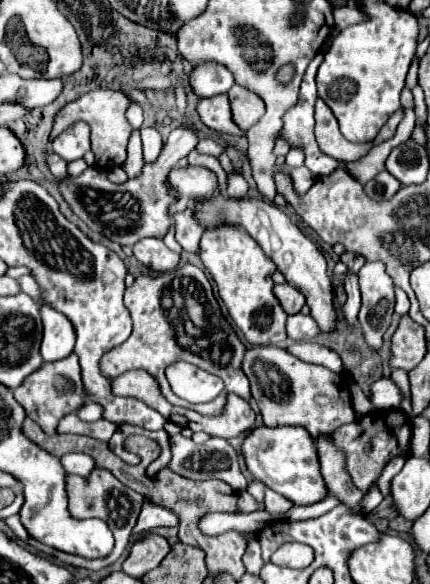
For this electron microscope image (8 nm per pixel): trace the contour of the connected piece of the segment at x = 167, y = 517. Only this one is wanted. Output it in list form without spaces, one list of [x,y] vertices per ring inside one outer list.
[[[145,501],[143,511],[137,519],[137,525],[135,525],[133,533],[139,535],[139,533],[147,533],[155,527],[177,527],[177,525],[179,525],[179,521],[177,521],[175,513],[171,513],[165,507],[157,507],[151,501]]]

